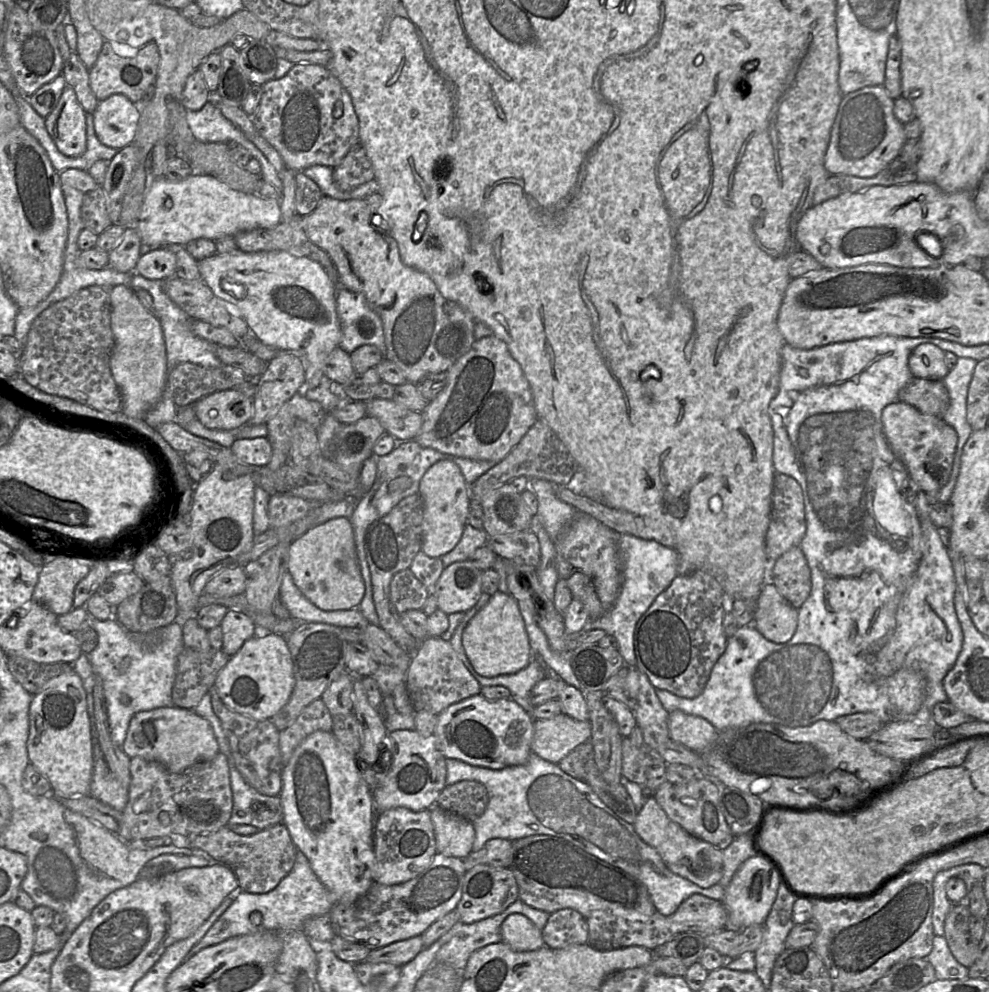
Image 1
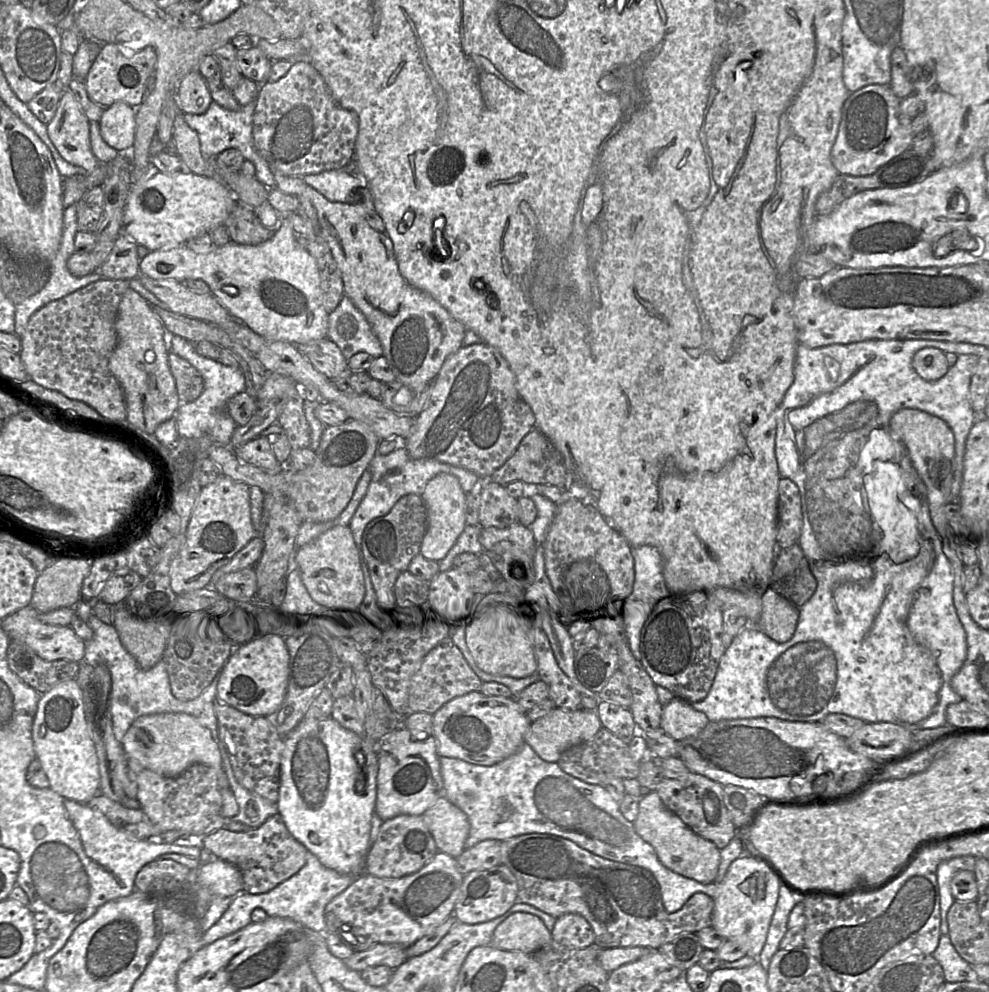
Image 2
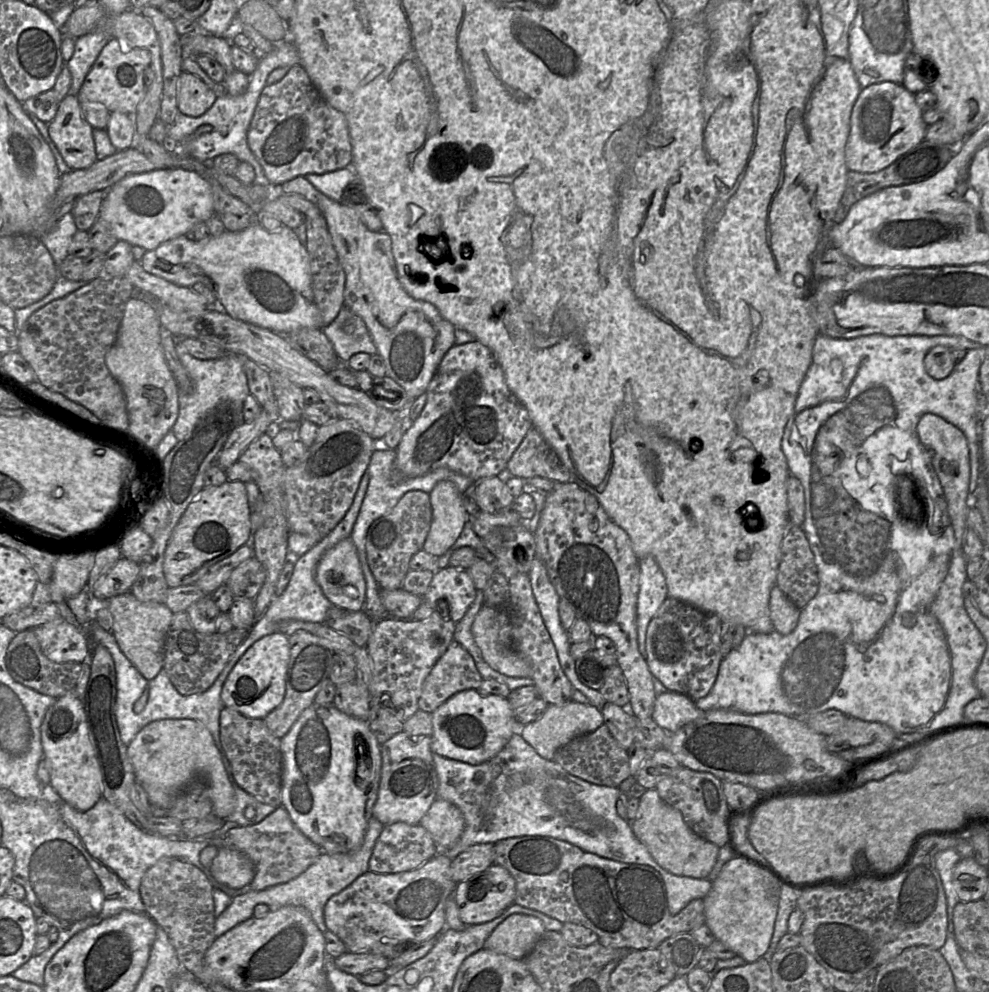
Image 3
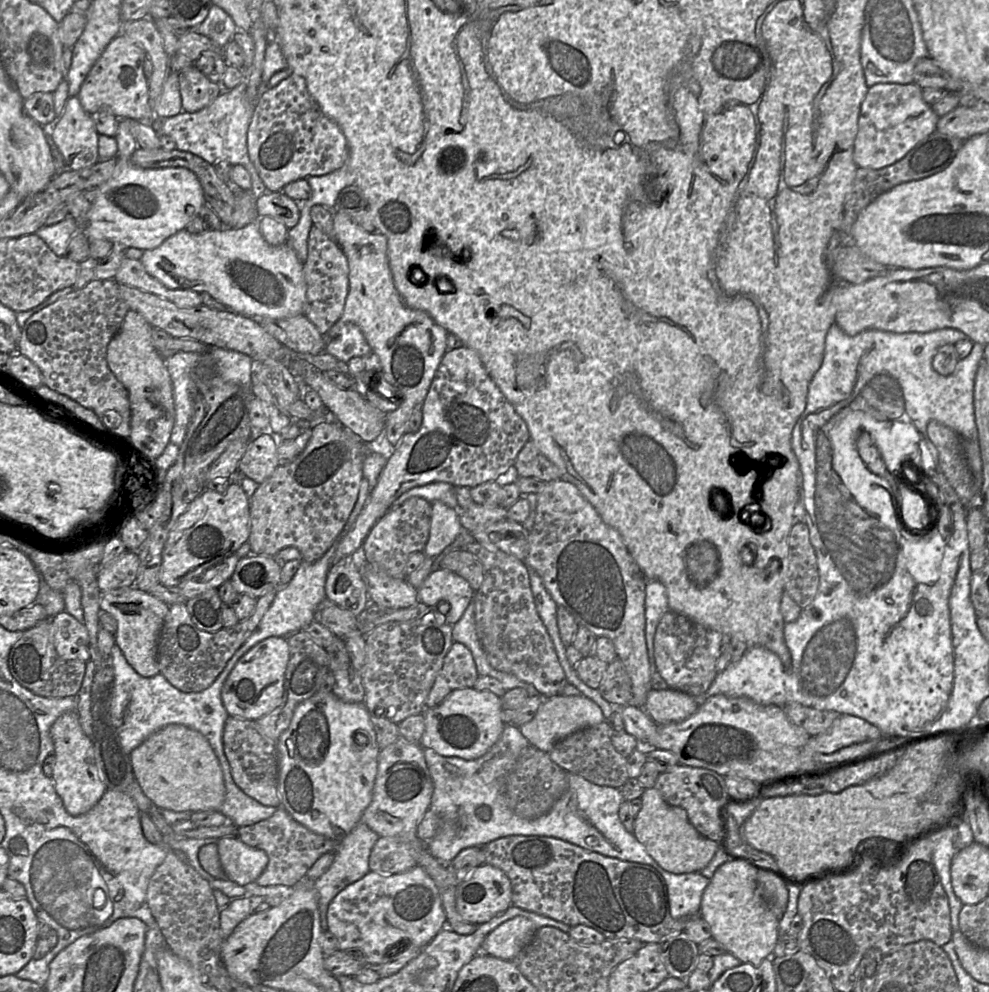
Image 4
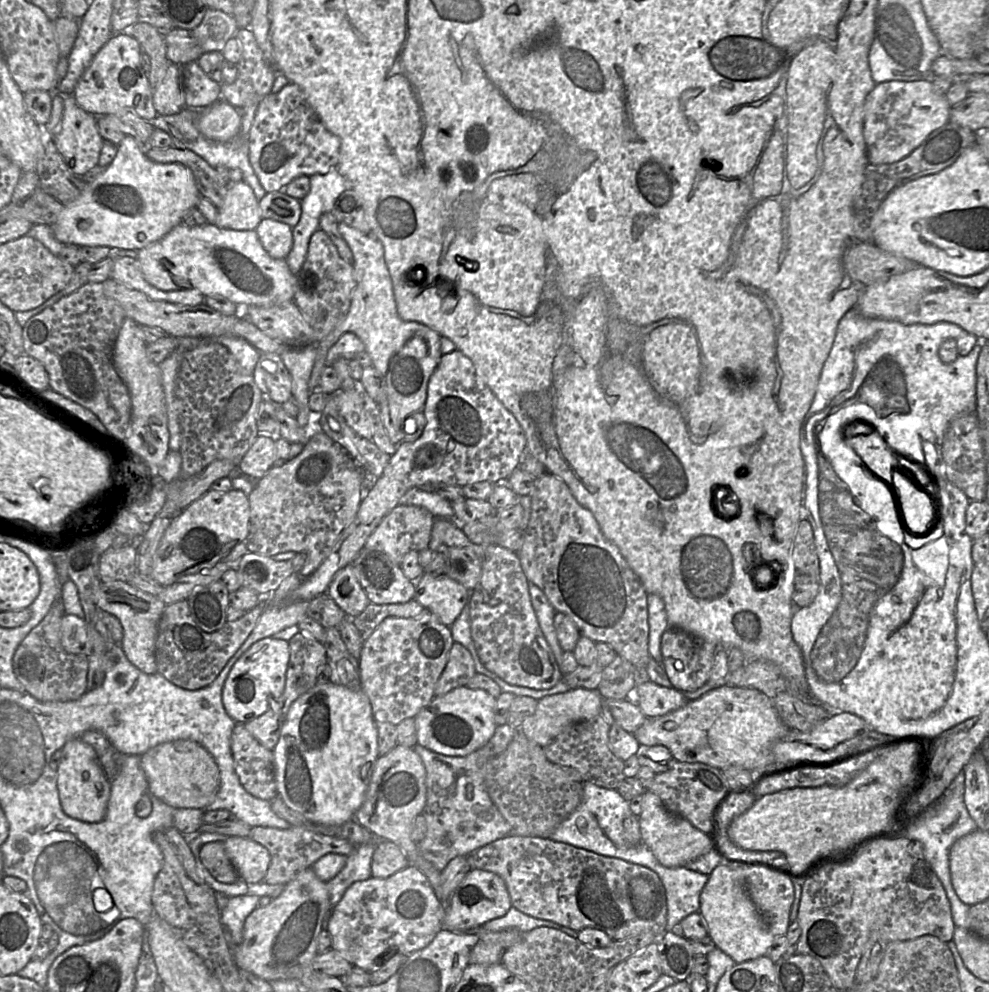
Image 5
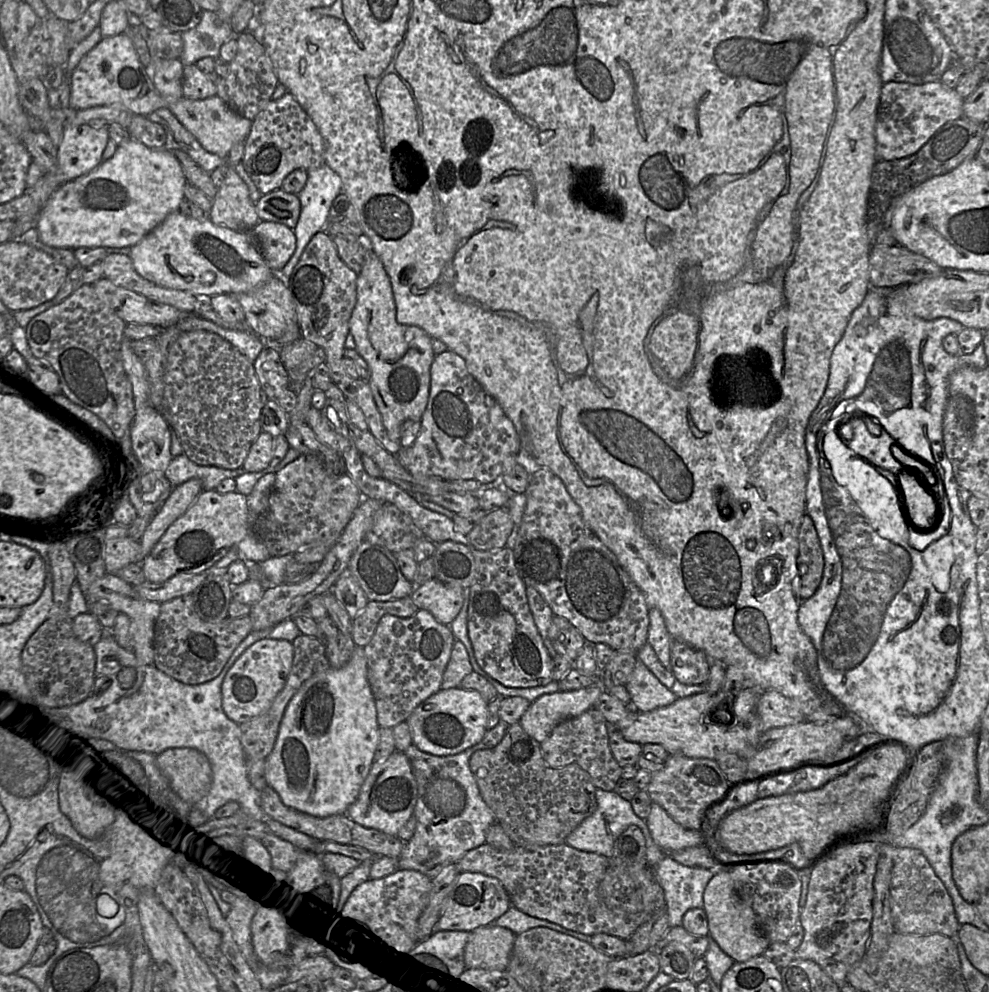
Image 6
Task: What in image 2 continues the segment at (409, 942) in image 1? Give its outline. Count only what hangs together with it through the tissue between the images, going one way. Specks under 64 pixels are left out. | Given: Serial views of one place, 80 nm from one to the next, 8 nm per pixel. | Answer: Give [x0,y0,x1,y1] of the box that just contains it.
[342,944,407,972]

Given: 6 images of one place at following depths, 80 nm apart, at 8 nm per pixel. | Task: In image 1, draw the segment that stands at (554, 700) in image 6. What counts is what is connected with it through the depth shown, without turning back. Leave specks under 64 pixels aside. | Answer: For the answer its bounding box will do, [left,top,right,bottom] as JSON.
[532,713,590,764]

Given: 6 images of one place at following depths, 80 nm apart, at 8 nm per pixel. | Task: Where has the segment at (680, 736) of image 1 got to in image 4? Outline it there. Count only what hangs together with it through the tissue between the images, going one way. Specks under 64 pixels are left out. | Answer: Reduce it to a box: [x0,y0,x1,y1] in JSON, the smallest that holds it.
[643,688,699,725]

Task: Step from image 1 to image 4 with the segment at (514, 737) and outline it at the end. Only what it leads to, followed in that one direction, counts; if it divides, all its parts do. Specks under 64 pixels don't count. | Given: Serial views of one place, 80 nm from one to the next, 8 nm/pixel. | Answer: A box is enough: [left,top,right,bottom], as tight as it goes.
[420,688,505,760]

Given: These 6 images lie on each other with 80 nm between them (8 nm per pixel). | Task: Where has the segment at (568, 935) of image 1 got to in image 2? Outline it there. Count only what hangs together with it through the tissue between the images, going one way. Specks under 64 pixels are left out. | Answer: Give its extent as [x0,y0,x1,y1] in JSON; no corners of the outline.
[551,914,594,949]

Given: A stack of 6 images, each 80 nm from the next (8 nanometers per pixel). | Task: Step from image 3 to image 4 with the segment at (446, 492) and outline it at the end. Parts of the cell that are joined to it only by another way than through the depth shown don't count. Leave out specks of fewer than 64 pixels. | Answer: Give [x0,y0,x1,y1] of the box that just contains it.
[423,501,463,558]

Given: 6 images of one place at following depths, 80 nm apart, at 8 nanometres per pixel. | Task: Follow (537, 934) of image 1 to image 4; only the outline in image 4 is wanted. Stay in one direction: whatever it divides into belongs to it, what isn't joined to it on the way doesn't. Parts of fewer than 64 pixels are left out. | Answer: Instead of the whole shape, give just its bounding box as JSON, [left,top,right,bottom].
[480,916,538,961]

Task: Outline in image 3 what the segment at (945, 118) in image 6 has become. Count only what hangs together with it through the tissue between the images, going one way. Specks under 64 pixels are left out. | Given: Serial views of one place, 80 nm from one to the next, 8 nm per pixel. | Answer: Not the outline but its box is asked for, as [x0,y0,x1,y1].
[845,82,928,173]

